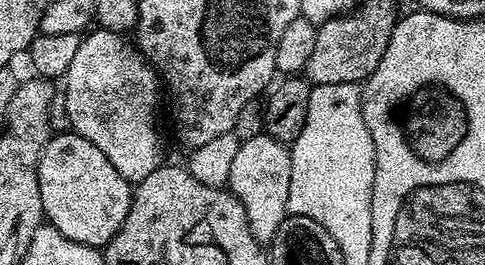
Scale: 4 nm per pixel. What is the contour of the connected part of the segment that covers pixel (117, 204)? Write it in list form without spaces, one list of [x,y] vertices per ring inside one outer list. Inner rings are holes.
[[[69,131],[49,136],[46,147],[40,156],[40,162],[38,163],[38,191],[42,191],[42,207],[44,208],[44,216],[47,224],[53,225],[58,231],[62,231],[62,235],[66,235],[66,239],[74,239],[74,243],[103,247],[107,245],[110,239],[114,239],[118,227],[122,227],[122,223],[130,211],[133,186],[118,171],[114,171],[114,163],[110,163],[110,159],[106,159],[106,155],[102,155],[102,151],[98,151],[98,147],[94,147],[94,143],[90,143],[90,139]]]

